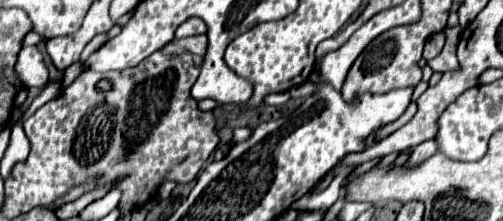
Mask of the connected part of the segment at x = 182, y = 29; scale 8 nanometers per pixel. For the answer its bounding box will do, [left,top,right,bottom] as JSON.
[176,17,206,37]

